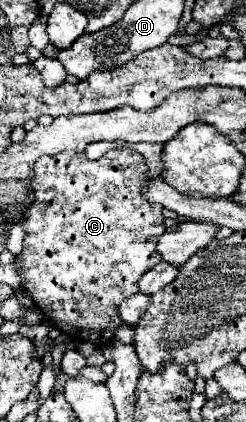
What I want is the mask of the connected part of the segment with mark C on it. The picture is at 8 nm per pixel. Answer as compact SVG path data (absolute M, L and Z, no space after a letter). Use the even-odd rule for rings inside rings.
M112 149L108 151L106 157L98 159L98 161L88 161L84 157L84 153L60 153L60 155L54 155L54 157L42 157L38 163L34 163L34 177L32 177L32 193L34 193L34 201L32 205L24 211L24 217L26 217L26 225L24 225L24 231L26 231L26 237L24 237L24 249L22 253L16 257L18 263L22 265L22 289L34 299L36 307L46 315L48 321L56 323L54 327L58 327L62 333L66 333L72 341L88 341L92 343L94 347L104 347L106 343L110 343L118 331L118 327L122 325L122 319L118 315L118 307L124 299L132 297L134 293L140 291L138 287L138 281L140 277L150 271L158 261L160 261L160 255L156 253L156 247L158 247L158 239L160 235L166 231L164 227L164 207L160 203L150 203L146 197L144 197L144 189L148 189L148 181L150 181L150 175L148 175L148 165L144 161L144 157L132 149Z

